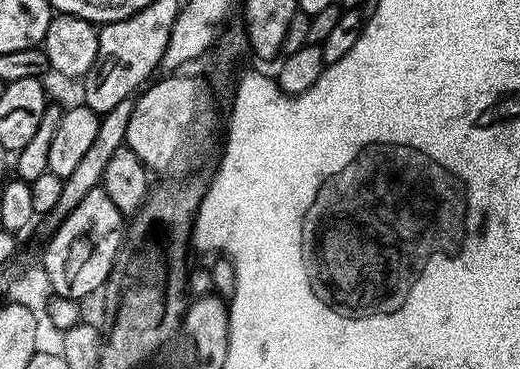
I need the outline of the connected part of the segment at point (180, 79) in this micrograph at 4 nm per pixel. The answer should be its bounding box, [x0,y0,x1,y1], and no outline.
[126,73,212,177]

